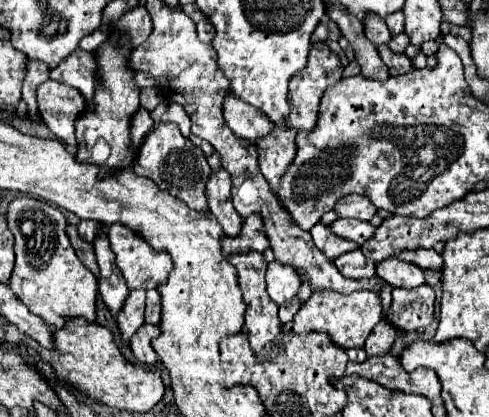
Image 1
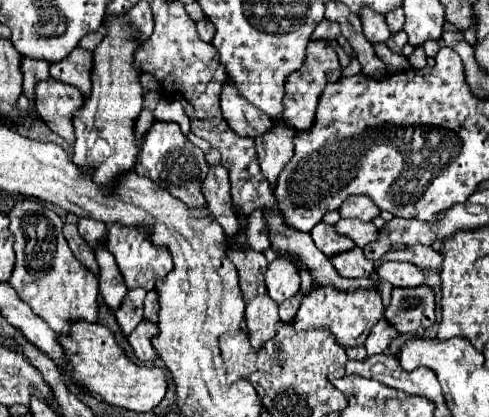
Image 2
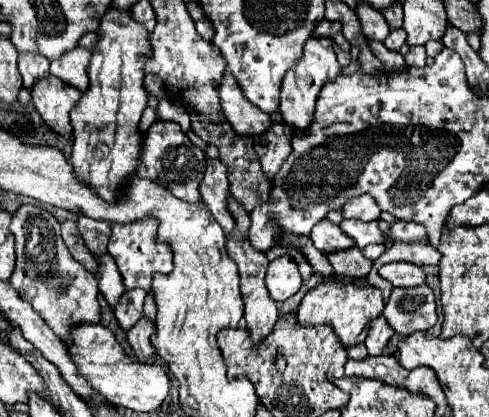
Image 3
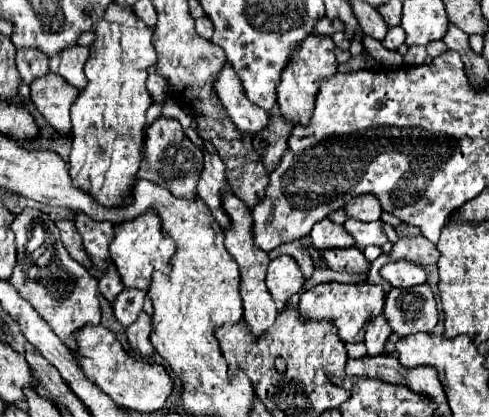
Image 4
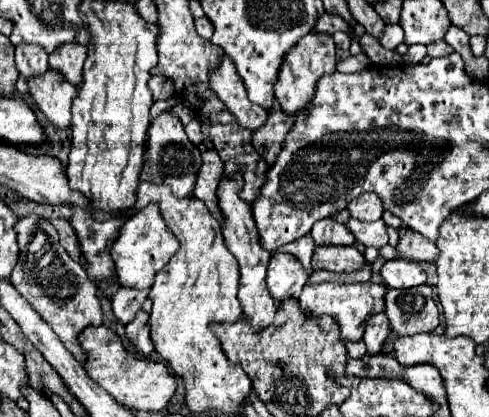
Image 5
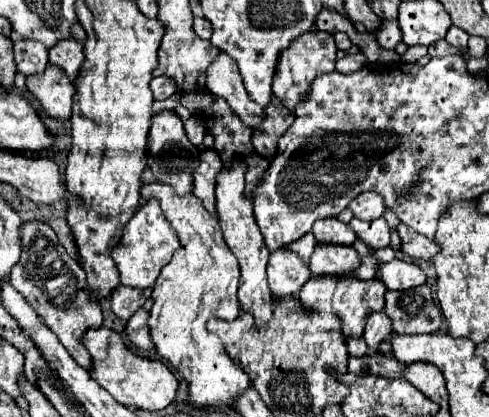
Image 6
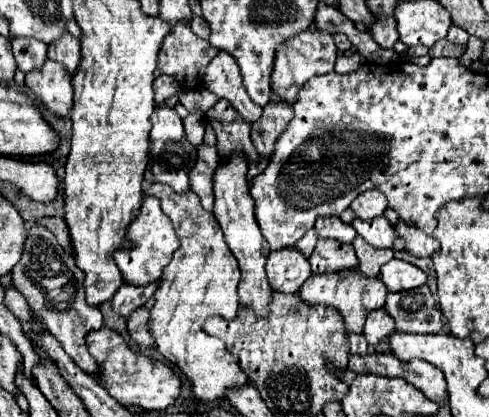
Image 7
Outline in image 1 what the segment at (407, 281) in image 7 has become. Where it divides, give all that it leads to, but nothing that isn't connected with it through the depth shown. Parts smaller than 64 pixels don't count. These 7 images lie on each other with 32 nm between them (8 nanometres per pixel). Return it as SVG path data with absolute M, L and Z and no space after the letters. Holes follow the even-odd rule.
M388 258L376 264L376 274L394 288L416 288L424 284L424 272L416 264L398 258Z

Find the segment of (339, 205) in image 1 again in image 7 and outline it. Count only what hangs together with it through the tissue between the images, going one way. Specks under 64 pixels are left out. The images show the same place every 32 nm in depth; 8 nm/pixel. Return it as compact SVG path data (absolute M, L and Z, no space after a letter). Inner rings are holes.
M368 190L368 192L362 192L352 204L350 208L354 210L356 218L360 220L372 220L372 218L378 218L382 216L382 212L386 210L386 196L382 196L382 192L378 190Z

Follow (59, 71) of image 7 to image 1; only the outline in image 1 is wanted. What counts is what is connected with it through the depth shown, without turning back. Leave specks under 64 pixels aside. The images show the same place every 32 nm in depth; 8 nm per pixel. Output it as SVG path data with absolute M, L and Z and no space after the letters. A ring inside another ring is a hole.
M46 80L38 88L38 110L44 124L70 148L76 148L76 120L86 110L86 100L72 86Z

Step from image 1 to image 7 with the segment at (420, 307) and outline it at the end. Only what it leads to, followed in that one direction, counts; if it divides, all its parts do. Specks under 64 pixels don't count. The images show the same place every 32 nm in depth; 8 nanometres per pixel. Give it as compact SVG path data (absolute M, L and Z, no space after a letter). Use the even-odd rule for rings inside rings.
M426 284L404 292L388 292L384 310L396 322L398 332L434 334L444 326L442 312Z

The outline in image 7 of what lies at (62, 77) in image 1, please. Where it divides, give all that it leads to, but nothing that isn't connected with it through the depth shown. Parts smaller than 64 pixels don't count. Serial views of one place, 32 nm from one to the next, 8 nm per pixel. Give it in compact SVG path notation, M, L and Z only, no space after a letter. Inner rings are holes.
M66 32L66 36L60 36L60 40L56 40L56 44L48 46L48 58L62 64L70 74L76 74L82 60L80 40Z

